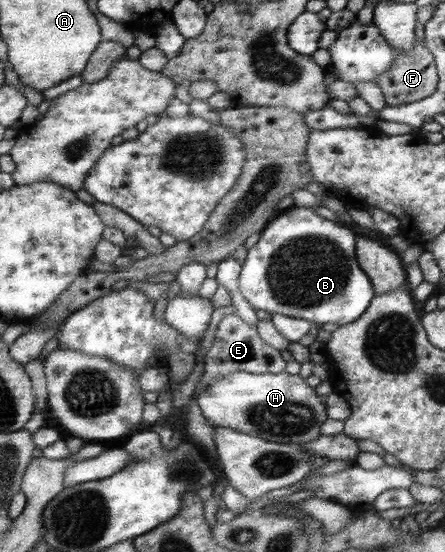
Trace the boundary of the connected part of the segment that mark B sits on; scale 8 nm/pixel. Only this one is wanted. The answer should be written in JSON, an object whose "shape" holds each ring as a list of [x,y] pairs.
{"shape":[[[292,207],[276,214],[261,232],[258,242],[247,252],[239,275],[239,290],[252,308],[301,318],[322,326],[333,322],[347,325],[360,318],[376,296],[374,284],[358,261],[358,242],[352,230],[320,218],[312,207]]]}

